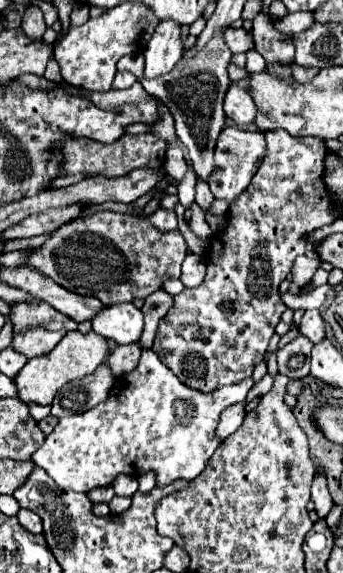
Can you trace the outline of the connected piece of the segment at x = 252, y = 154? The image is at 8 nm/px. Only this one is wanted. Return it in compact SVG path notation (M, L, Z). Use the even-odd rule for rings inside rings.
M224 128L218 138L216 152L214 152L214 158L216 158L214 174L210 174L210 180L208 180L212 194L216 198L224 198L228 202L234 202L234 198L238 194L242 194L242 190L246 190L246 186L250 184L250 180L256 174L264 156L266 156L266 140L264 140L262 132Z

